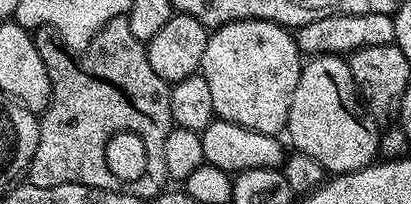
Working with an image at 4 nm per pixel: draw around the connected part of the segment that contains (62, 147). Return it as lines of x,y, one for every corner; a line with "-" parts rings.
115,16
111,19
93,38
93,42
89,42
78,59
68,51
58,34
49,26
34,29
33,35
37,54
41,54
41,62
45,62
45,70
49,74
51,101
41,113
37,150
25,173
30,184
38,188
52,188
62,184
84,184
94,188
97,182
110,181
112,175
109,166
105,166
105,146
109,138
118,132
132,132
137,134
137,138
141,138
141,143
145,146
147,176
166,181
165,138
169,138
173,127
169,106
171,84
162,80
154,72
153,66
149,66
144,41
133,38
133,30
129,30
127,17

